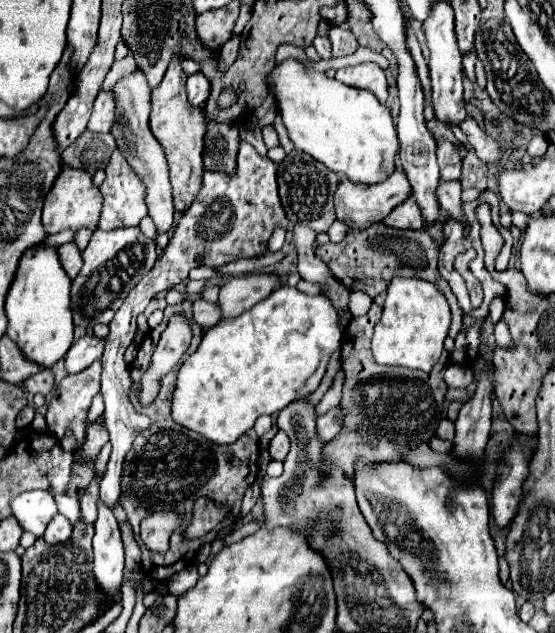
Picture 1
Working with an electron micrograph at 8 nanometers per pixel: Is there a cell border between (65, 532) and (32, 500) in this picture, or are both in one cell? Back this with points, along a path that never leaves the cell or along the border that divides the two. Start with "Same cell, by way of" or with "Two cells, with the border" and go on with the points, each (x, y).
Two cells, with the border (43, 538), (44, 532), (47, 530), (47, 525), (55, 518), (55, 515), (58, 514)

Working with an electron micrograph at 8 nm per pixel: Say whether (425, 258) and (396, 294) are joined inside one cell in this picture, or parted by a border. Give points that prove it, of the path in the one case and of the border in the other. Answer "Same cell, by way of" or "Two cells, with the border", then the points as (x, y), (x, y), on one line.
Two cells, with the border (386, 291), (389, 288), (391, 279), (398, 276), (419, 278), (434, 283), (435, 287), (445, 295), (449, 302), (452, 321), (448, 335)

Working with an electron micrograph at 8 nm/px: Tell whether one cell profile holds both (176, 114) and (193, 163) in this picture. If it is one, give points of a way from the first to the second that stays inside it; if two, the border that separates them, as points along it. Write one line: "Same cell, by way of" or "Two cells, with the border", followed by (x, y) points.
Same cell, by way of (186, 139)

